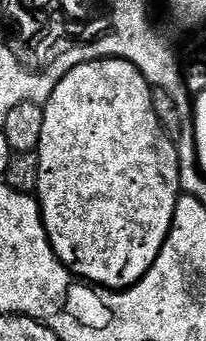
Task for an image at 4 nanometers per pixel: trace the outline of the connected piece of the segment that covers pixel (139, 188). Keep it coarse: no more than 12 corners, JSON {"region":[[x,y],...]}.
{"region":[[69,70],[37,199],[76,277],[145,278],[181,195],[150,79]]}

